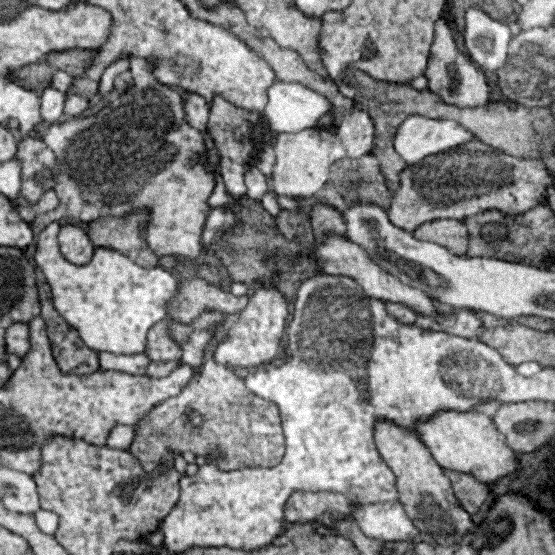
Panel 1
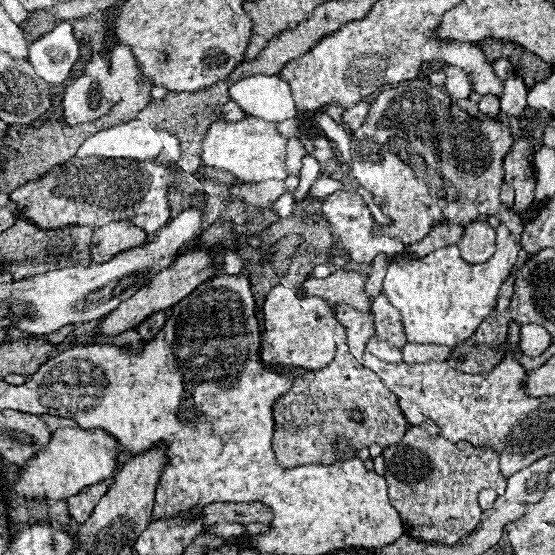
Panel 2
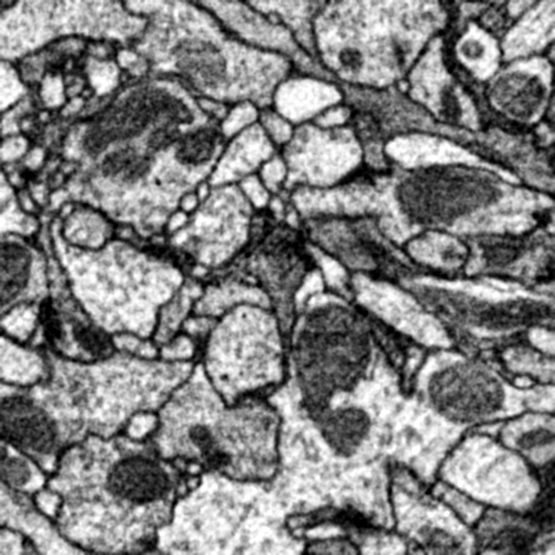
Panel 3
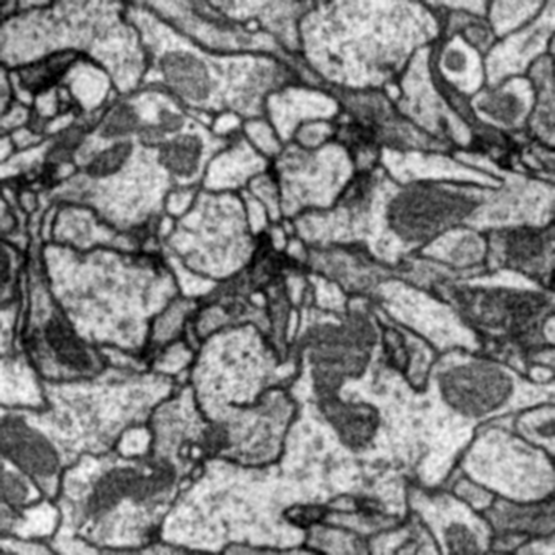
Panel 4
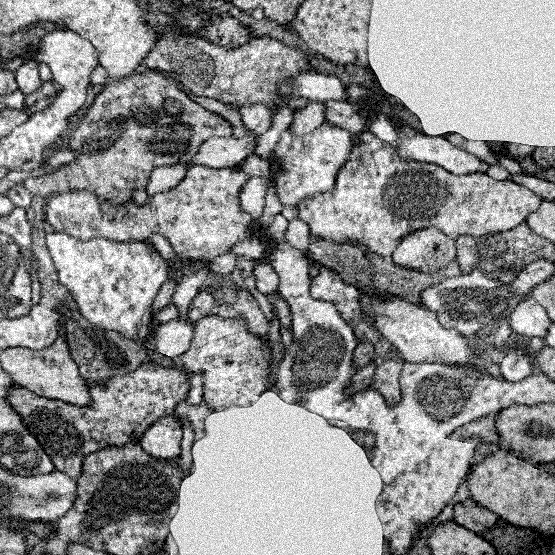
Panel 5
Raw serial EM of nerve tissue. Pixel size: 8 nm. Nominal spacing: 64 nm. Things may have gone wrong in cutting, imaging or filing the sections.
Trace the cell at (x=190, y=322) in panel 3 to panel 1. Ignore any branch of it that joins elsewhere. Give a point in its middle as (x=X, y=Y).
(x=209, y=410)

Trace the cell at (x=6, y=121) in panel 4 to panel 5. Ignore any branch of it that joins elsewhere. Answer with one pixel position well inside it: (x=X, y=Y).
(x=2, y=83)

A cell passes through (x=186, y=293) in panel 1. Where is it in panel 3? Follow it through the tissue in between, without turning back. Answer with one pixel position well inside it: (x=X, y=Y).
(x=226, y=293)

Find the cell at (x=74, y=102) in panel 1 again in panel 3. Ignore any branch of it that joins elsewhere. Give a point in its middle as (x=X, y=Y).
(x=73, y=107)

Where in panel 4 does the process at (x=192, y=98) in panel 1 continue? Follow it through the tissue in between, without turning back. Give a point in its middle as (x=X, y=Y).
(x=204, y=117)

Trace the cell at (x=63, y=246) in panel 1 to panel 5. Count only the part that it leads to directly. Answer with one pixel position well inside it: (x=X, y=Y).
(x=200, y=217)

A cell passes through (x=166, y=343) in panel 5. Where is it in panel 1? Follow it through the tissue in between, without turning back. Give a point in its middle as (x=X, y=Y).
(x=157, y=370)

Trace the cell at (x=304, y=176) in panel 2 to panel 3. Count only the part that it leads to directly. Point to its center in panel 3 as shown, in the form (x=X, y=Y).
(x=277, y=207)

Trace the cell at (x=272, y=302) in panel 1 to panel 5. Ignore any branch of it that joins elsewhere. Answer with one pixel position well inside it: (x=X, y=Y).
(x=224, y=369)

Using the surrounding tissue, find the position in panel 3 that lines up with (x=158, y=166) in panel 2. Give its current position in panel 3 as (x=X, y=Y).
(x=394, y=180)

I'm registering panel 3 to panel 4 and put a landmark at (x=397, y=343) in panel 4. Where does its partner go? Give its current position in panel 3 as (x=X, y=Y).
(x=386, y=350)

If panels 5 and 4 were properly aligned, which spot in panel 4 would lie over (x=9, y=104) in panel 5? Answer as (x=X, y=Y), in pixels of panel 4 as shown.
(x=25, y=126)

